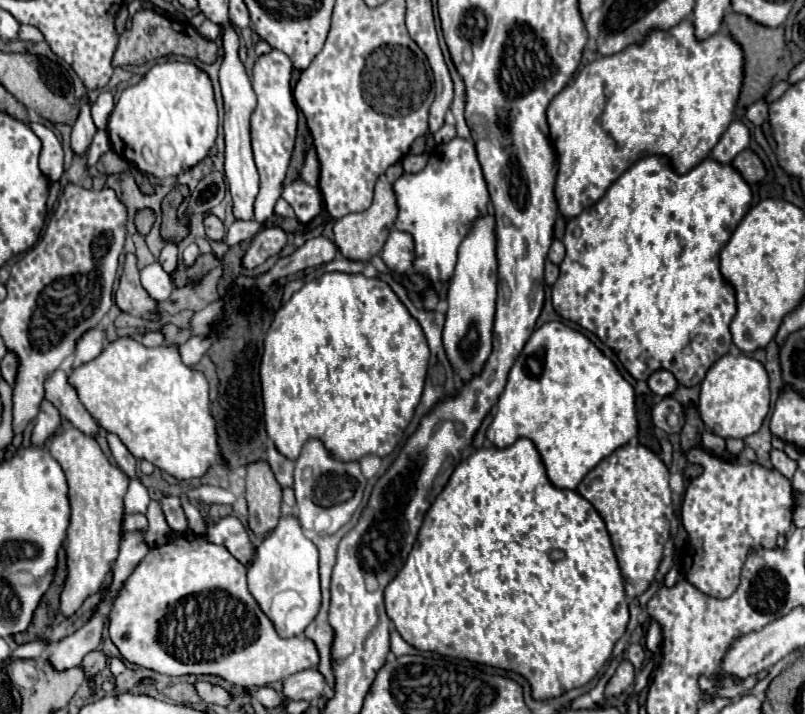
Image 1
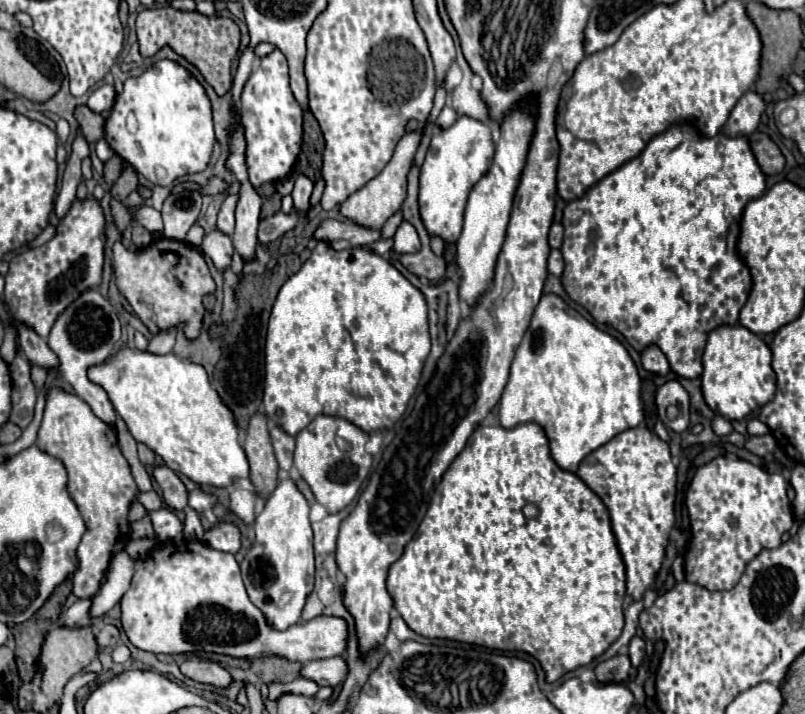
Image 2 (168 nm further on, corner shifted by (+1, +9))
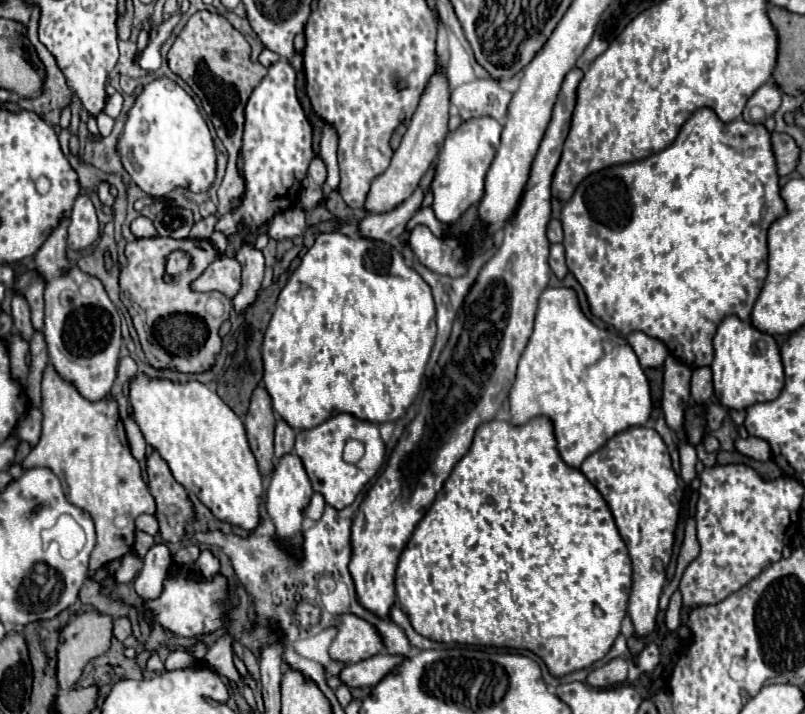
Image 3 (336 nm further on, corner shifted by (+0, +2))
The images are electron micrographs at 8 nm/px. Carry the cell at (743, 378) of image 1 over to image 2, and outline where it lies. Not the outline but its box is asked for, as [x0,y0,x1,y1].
[701,326,775,420]

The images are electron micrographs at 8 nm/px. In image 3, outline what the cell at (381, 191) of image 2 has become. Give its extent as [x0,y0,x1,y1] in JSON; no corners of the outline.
[366,65,450,213]

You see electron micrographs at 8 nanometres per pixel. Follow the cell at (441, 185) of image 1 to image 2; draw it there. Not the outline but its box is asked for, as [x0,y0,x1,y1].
[419,116,495,244]

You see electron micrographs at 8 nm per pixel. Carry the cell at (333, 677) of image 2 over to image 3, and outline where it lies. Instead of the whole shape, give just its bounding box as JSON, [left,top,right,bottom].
[340,653,406,687]

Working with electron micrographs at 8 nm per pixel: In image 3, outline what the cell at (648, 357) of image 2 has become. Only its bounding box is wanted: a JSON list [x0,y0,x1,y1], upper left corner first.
[628,331,670,367]

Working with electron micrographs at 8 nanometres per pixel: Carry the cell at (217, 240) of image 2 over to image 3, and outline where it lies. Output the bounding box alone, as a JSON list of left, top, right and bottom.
[190,255,240,297]

